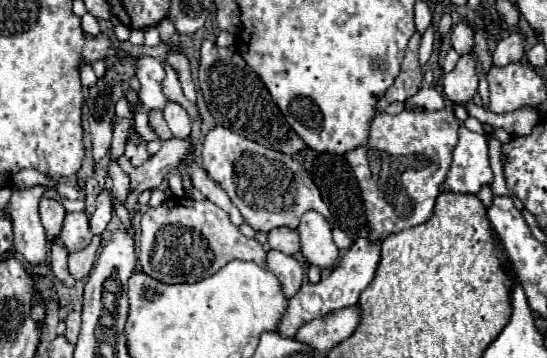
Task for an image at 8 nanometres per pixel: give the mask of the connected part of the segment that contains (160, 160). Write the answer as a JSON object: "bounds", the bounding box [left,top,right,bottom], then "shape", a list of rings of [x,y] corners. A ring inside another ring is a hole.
{"bounds":[117,137,193,211],"shape":[[[183,137],[183,139],[169,139],[163,141],[163,147],[159,149],[159,153],[155,157],[151,157],[149,161],[145,161],[141,167],[133,167],[127,157],[119,157],[117,163],[121,165],[121,169],[125,173],[129,173],[131,177],[131,195],[125,203],[125,207],[129,211],[133,211],[137,197],[143,189],[155,189],[161,185],[161,181],[165,179],[165,175],[169,171],[173,171],[175,167],[179,167],[185,157],[193,151],[193,141],[191,137]]]}

